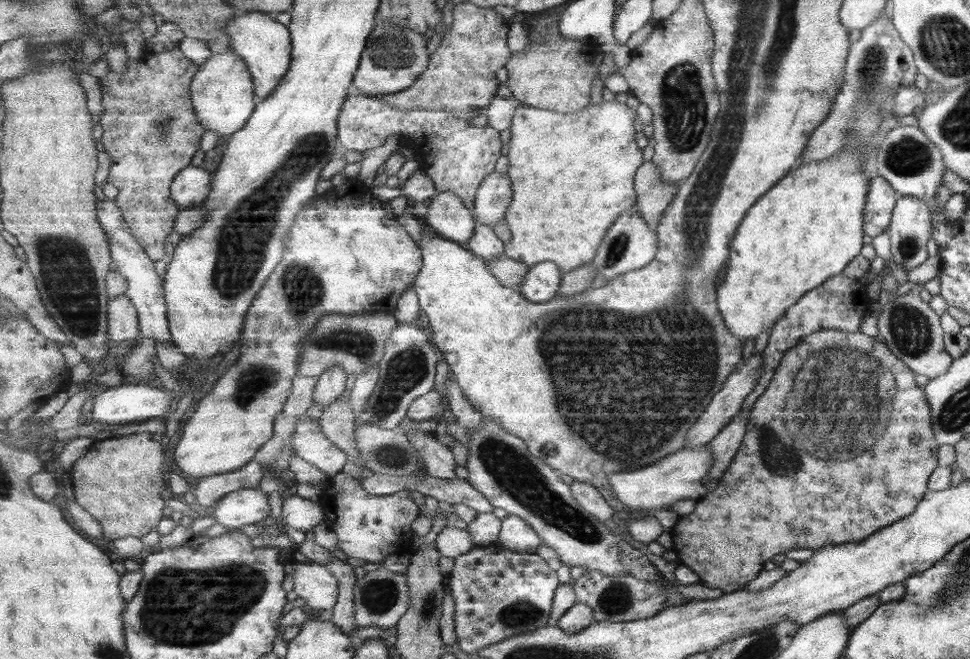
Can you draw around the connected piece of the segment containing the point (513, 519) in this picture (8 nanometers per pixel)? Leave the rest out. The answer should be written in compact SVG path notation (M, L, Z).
M508 515L503 519L500 542L510 550L532 554L537 553L545 543L527 520L516 515Z

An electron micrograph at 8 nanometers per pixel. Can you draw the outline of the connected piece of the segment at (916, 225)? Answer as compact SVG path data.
M899 196L886 232L891 240L891 257L904 272L920 266L929 256L926 244L932 238L930 208L912 196Z

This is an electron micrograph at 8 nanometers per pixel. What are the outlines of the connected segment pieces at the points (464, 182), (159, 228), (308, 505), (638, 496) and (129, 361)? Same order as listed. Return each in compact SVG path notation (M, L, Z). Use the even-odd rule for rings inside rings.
M360 94L349 96L344 103L339 120L339 141L351 151L364 153L386 144L386 140L398 133L415 154L421 156L422 168L436 182L438 192L456 191L473 212L484 180L496 172L496 164L502 156L502 136L489 124L480 127L446 110L412 110L402 112L396 106L386 104L374 96Z
M180 48L161 54L145 53L140 60L130 60L130 68L124 74L110 69L109 74L100 80L103 90L104 114L101 124L104 134L101 139L105 151L111 157L109 183L119 189L117 202L138 241L152 259L157 261L167 257L167 244L175 230L179 215L183 212L173 196L173 183L179 173L192 165L194 155L202 148L202 138L208 132L206 125L196 113L192 90L196 74L201 66L186 57Z
M286 495L283 505L284 524L295 527L303 532L322 524L326 520L324 507L320 502L314 502L304 496Z
M709 444L698 445L694 448L682 449L668 458L662 458L660 462L634 470L634 472L622 472L622 474L610 474L610 480L614 485L614 492L618 498L629 507L642 508L644 512L652 508L663 509L668 504L680 502L680 500L692 499L698 501L708 493L708 488L702 485L702 478L708 475L714 464L714 453Z
M143 336L130 356L121 363L120 372L139 376L142 382L156 383L157 375L154 371L154 362L152 362L154 357L159 357L157 340Z

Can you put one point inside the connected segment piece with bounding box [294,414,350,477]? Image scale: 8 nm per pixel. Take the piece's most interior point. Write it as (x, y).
(311, 443)

